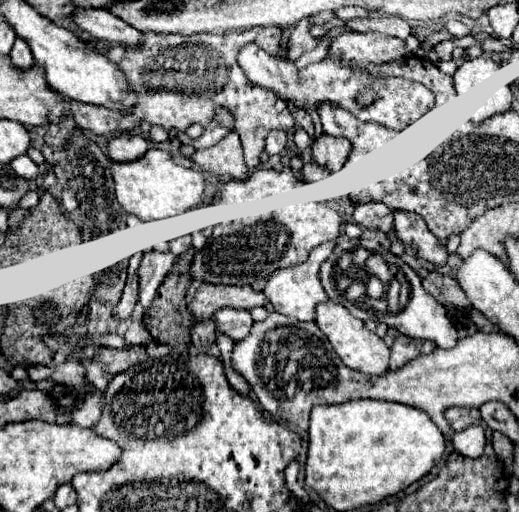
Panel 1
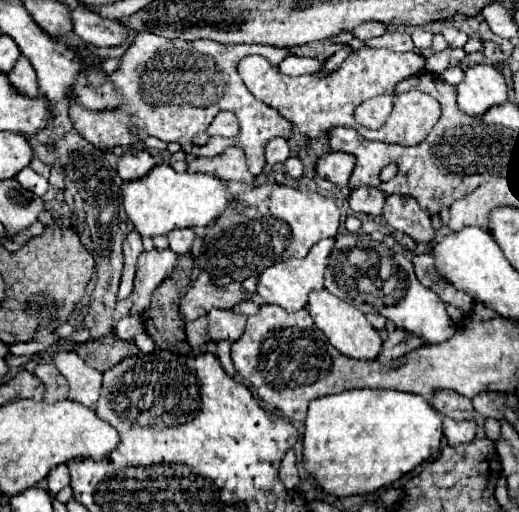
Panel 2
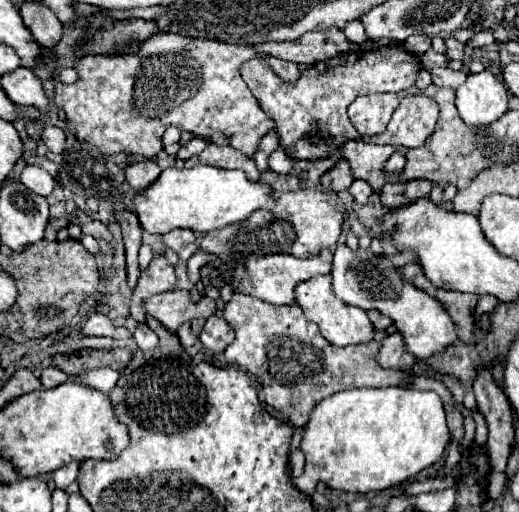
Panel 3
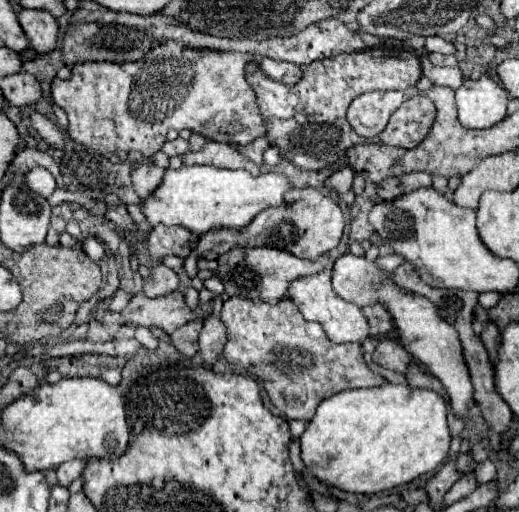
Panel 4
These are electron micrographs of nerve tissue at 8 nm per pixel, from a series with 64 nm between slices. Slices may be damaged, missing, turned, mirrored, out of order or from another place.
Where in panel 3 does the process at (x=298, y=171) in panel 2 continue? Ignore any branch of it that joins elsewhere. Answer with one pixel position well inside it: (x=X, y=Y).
(x=280, y=162)

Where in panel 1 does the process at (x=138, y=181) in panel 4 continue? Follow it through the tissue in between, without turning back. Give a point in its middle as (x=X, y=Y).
(x=128, y=147)

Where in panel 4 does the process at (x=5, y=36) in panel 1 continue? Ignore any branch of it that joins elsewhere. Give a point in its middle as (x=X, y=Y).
(x=3, y=61)

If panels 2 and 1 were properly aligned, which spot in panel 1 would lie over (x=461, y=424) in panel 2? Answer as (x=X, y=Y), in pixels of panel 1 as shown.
(x=466, y=436)

